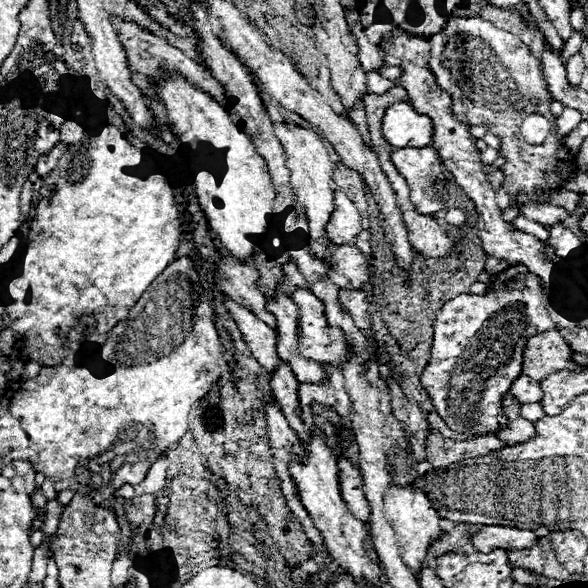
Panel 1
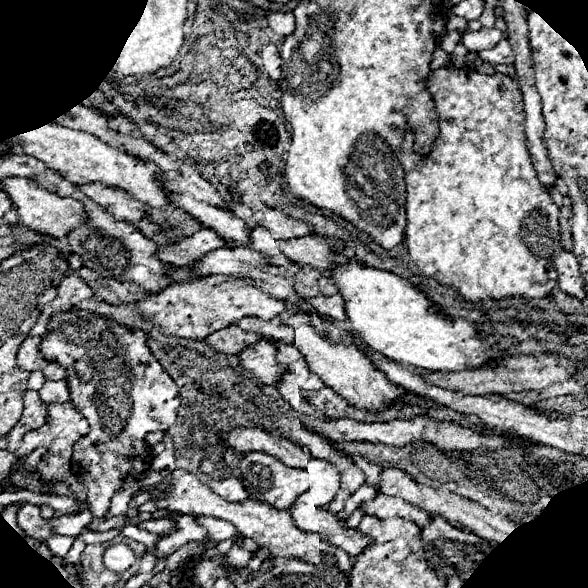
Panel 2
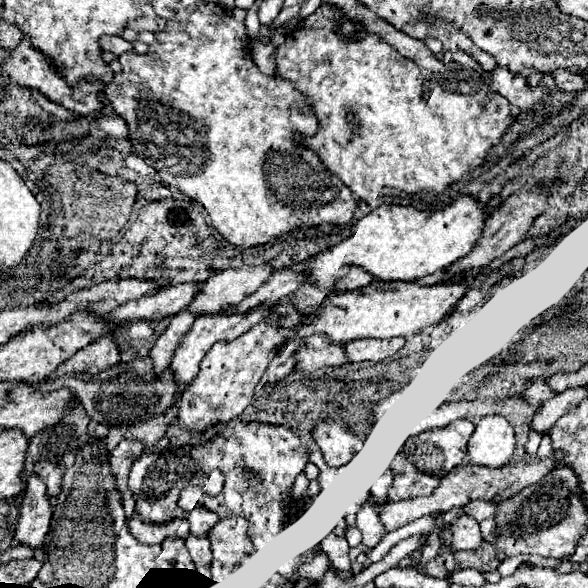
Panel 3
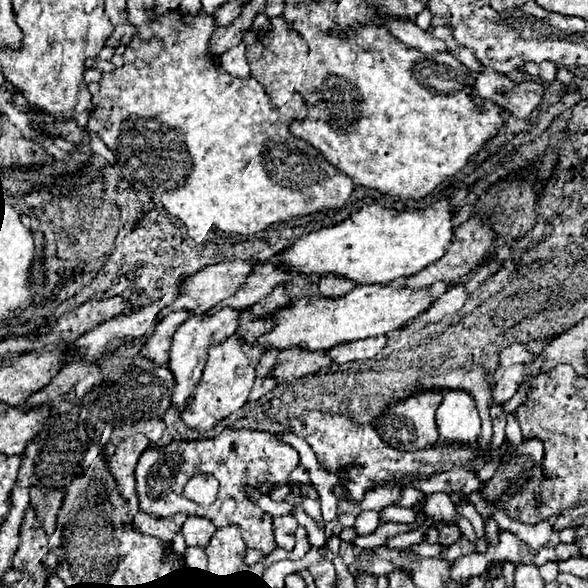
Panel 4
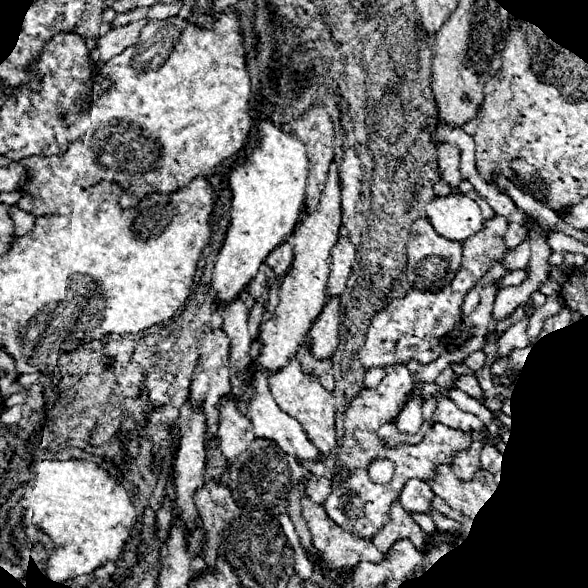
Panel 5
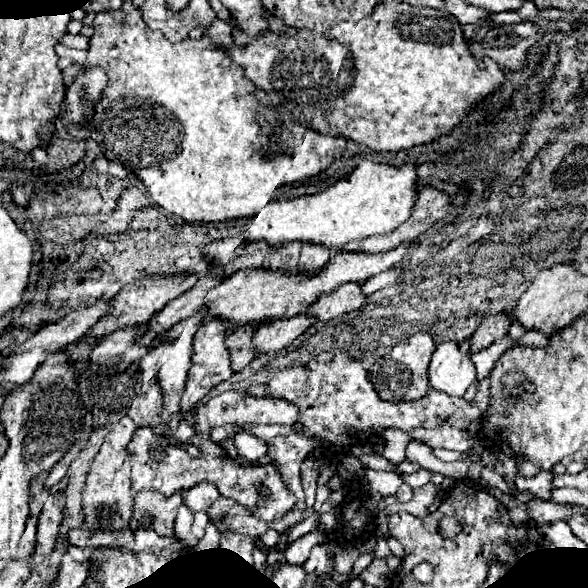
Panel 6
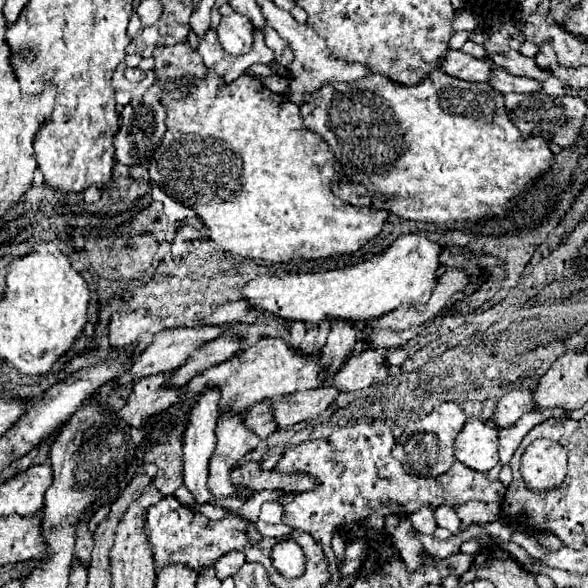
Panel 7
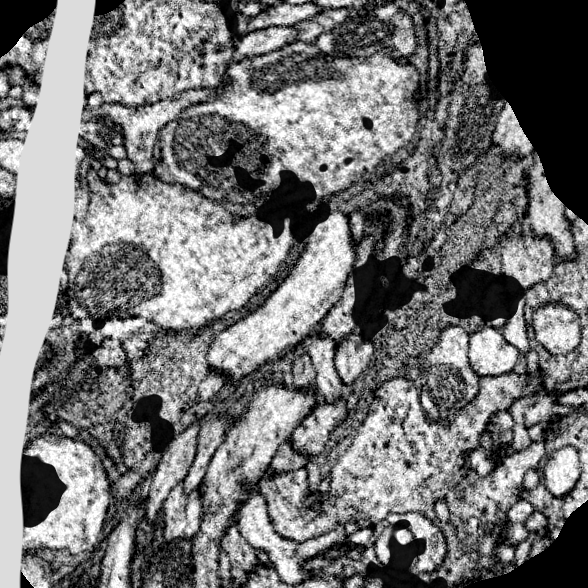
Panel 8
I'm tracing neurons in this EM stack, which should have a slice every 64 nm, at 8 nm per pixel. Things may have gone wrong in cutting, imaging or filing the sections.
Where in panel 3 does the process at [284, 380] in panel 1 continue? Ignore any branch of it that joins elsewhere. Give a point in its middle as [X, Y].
[168, 301]

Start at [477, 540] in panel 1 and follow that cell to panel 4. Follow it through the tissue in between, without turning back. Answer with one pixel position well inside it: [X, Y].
[33, 554]

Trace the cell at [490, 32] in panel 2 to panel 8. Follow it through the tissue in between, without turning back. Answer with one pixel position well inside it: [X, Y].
[13, 154]

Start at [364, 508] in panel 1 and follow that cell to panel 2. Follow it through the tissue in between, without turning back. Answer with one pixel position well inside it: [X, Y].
[121, 206]

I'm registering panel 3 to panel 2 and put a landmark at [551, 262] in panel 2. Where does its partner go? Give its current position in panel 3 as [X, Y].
[484, 86]

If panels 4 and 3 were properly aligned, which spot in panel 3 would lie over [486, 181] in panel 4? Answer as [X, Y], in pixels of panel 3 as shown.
[505, 189]

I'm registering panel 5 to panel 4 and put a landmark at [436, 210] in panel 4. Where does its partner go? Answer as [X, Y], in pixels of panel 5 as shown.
[262, 121]

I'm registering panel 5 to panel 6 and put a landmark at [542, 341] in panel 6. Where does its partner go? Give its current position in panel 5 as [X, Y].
[488, 130]

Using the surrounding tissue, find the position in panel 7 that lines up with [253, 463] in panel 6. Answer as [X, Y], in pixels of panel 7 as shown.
[281, 528]

